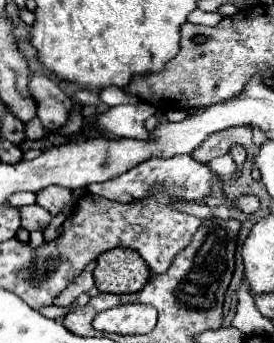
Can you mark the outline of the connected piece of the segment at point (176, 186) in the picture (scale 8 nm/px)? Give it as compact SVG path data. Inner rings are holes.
M173 155L171 159L147 159L145 163L139 163L137 167L131 167L123 175L117 175L109 181L103 183L91 183L89 193L105 197L109 201L119 201L119 203L129 203L133 199L141 199L153 191L153 187L159 187L161 191L169 195L177 195L183 199L203 199L209 197L209 181L211 181L211 169L203 163L197 163L191 155Z

